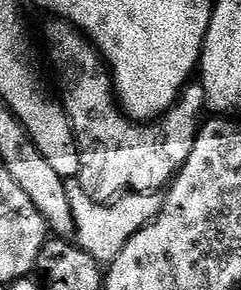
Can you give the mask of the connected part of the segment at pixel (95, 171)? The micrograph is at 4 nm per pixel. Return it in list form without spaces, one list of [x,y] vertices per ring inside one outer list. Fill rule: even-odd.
[[[50,22],[54,23],[46,27],[46,55],[50,58],[50,67],[54,70],[55,81],[58,82],[57,98],[70,119],[80,153],[80,169],[76,182],[98,203],[109,203],[119,195],[127,193],[161,192],[177,175],[184,161],[188,161],[188,153],[192,153],[192,145],[204,119],[202,111],[207,110],[206,94],[201,82],[194,81],[183,87],[178,100],[159,118],[146,122],[135,121],[124,114],[115,96],[109,70],[94,44],[71,23]]]

